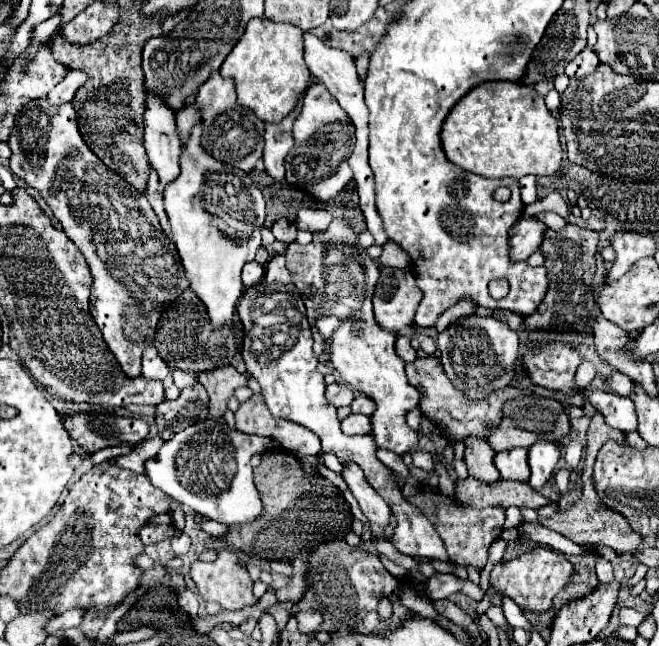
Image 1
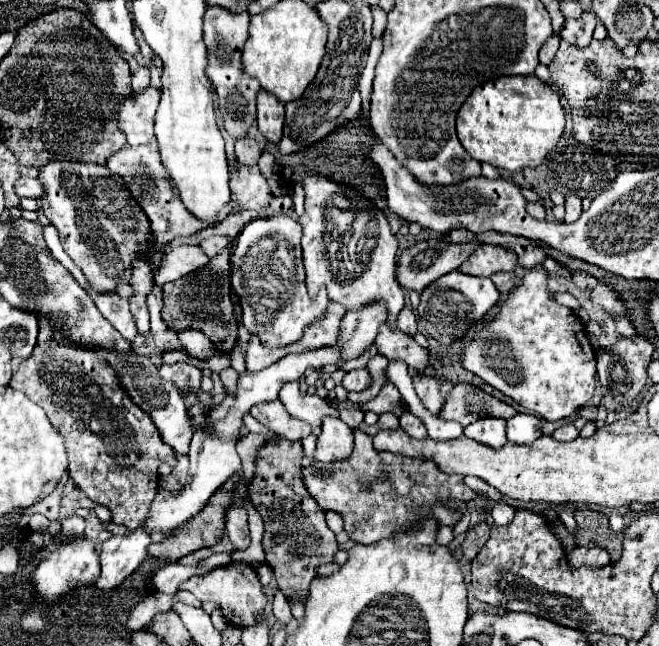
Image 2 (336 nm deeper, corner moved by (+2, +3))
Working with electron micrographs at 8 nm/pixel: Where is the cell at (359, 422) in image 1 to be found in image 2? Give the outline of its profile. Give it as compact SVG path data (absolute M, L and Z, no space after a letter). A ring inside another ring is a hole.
M298 382L284 384L284 388L280 390L280 402L286 406L286 410L292 416L308 422L314 428L320 428L320 422L324 420L324 416L338 416L340 418L338 408L334 408L326 398L320 398L316 394L314 396L302 394L298 388Z

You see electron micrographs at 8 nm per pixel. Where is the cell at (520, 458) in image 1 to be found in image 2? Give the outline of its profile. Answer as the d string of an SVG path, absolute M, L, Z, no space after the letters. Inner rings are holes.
M484 418L484 420L476 420L472 422L468 428L464 428L464 434L484 446L490 448L504 448L504 444L508 442L508 438L504 436L504 428L506 422L498 420L498 418Z

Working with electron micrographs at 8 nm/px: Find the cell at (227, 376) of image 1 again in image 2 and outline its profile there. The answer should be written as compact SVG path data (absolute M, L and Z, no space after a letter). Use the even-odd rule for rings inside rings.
M182 330L182 332L178 332L178 338L186 346L188 354L198 360L206 360L216 354L216 350L212 348L212 342L198 330Z

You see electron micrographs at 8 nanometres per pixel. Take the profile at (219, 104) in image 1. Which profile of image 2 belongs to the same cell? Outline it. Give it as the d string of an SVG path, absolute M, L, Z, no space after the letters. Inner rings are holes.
M208 6L204 16L204 44L208 48L208 78L212 80L218 94L218 108L220 108L224 128L234 140L246 138L248 128L256 122L256 94L260 92L258 80L244 76L240 64L240 54L248 38L248 18L250 18L248 12L230 14L228 10L218 6Z

